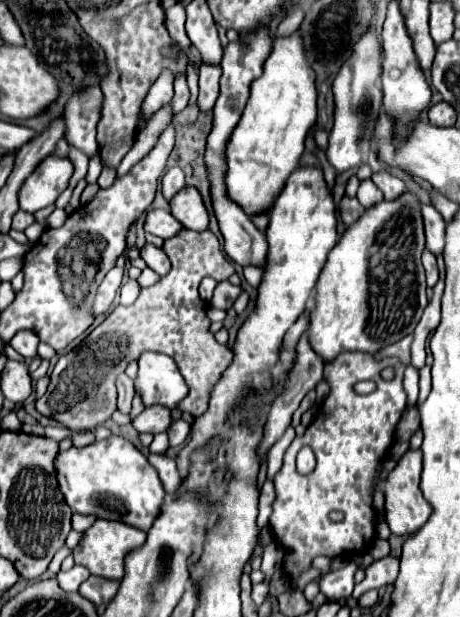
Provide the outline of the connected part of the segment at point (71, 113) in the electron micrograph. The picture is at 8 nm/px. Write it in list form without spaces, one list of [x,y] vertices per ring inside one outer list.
[[[99,86],[85,88],[85,92],[73,92],[65,104],[65,140],[71,146],[83,150],[87,156],[97,154],[99,150],[95,134],[97,122],[101,118],[101,104],[103,92]]]

